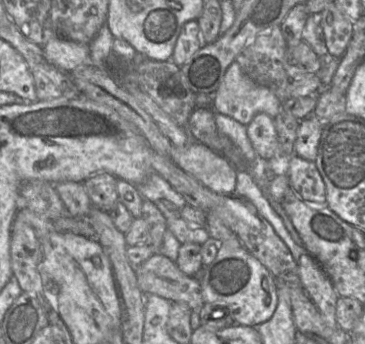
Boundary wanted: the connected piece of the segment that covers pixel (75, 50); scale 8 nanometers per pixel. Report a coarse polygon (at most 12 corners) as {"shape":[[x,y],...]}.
{"shape":[[53,38],[46,60],[66,73],[89,64],[90,44]]}

